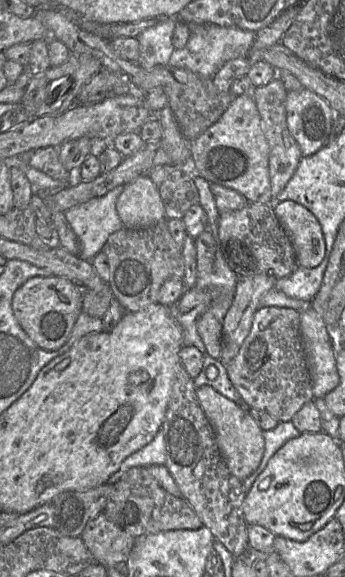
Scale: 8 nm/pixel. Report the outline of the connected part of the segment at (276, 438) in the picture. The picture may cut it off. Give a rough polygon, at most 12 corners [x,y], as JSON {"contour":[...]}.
{"contour":[[292,421],[263,431],[265,449],[258,468],[242,480],[247,493],[270,458],[301,432]]}

